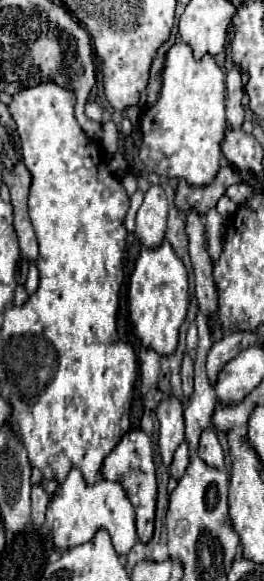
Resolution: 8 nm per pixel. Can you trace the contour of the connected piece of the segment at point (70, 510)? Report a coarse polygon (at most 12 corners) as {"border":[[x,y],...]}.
{"border":[[79,470],[51,496],[57,548],[101,528],[119,556],[137,542],[135,510],[117,482],[87,486]]}

